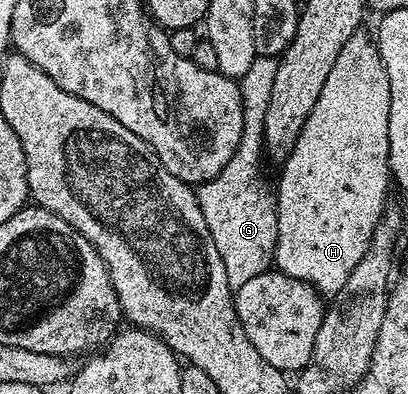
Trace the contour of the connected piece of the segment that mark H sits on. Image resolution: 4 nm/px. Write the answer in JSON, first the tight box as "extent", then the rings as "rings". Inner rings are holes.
{"extent":[273,30,392,294],"rings":[[[359,30],[344,42],[344,50],[336,54],[336,62],[332,62],[332,70],[328,70],[328,78],[324,81],[324,90],[320,90],[320,98],[316,98],[316,106],[312,106],[312,114],[308,114],[308,122],[304,122],[304,130],[300,130],[300,138],[296,138],[296,146],[288,154],[288,158],[281,165],[282,177],[276,184],[276,246],[274,247],[273,267],[277,271],[283,272],[285,276],[291,276],[297,280],[303,280],[305,284],[310,284],[318,289],[322,294],[333,294],[339,292],[344,282],[348,282],[348,274],[356,270],[356,262],[364,258],[368,246],[374,237],[376,226],[381,222],[382,217],[388,207],[386,201],[386,191],[392,188],[392,179],[389,170],[389,140],[388,140],[388,112],[389,112],[389,84],[388,76],[384,70],[384,62],[378,53],[375,44],[375,37],[366,30]]]}

